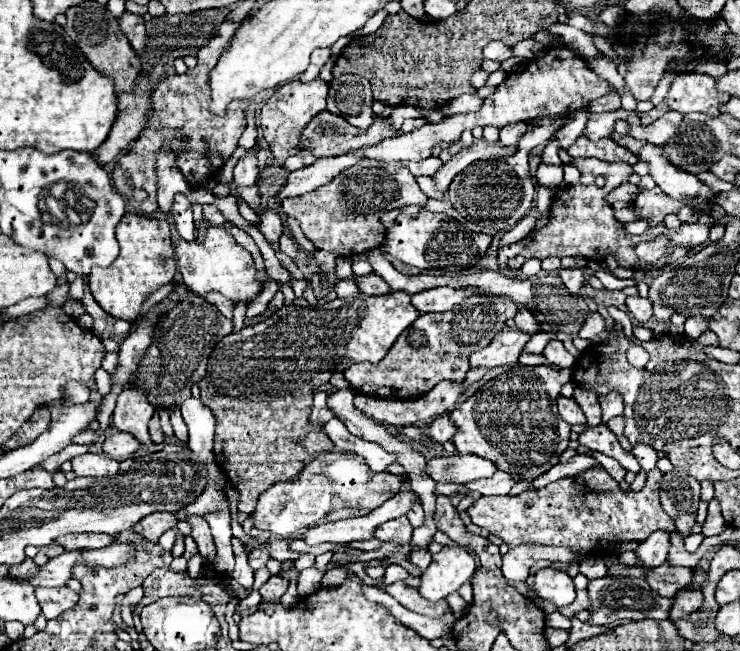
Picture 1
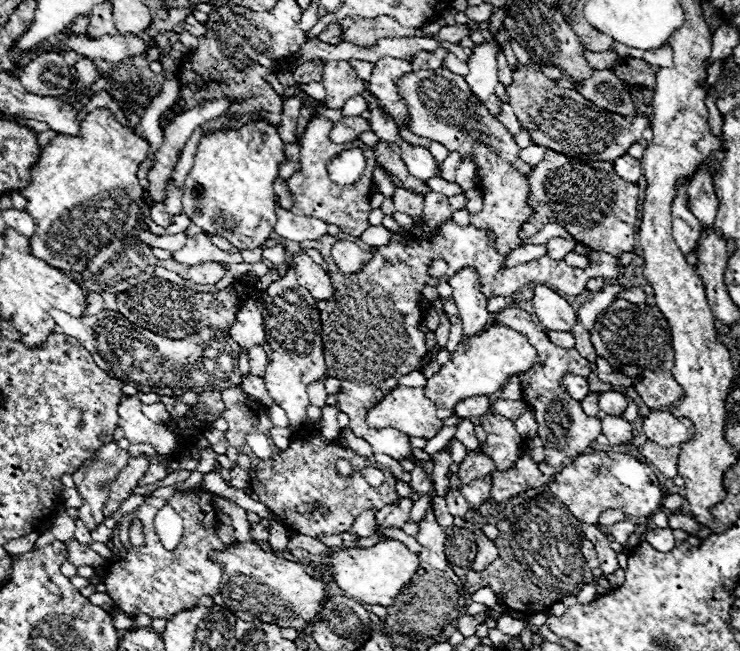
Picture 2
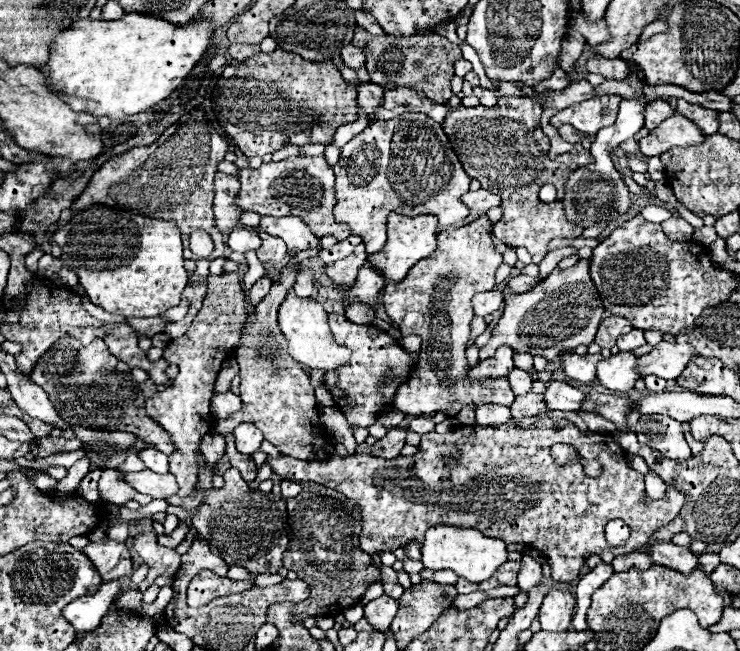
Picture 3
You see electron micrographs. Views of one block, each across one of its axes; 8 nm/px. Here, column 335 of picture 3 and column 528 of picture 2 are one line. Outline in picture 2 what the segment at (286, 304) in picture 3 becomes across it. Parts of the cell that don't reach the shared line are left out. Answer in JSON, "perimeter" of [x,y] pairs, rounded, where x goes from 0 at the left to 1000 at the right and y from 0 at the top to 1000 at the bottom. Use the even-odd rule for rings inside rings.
{"perimeter":[[[665,498],[657,510],[649,516],[638,516],[632,522],[624,522],[608,550],[603,562],[595,565],[592,575],[578,581],[573,599],[576,608],[589,621],[595,645],[614,639],[614,624],[635,608],[662,608],[668,605],[681,587],[703,571],[711,571],[724,556],[724,535],[716,535],[708,513],[681,501],[681,498]]]}

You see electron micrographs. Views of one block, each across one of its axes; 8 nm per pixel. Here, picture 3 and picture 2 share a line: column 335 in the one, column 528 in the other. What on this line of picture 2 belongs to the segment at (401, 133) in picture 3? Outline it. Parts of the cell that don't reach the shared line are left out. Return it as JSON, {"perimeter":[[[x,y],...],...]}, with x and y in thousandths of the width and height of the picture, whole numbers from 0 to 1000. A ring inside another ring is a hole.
{"perimeter":[[[586,108],[554,111],[538,123],[538,144],[549,157],[554,169],[551,200],[562,209],[586,215],[600,221],[608,233],[622,233],[622,240],[641,237],[646,246],[646,270],[649,292],[654,298],[651,326],[641,329],[635,344],[643,350],[662,350],[670,356],[670,387],[678,393],[689,390],[700,375],[703,344],[719,329],[719,320],[711,313],[714,280],[705,273],[708,264],[716,264],[719,255],[700,243],[703,227],[697,224],[689,203],[673,187],[673,181],[662,178],[654,160],[643,157],[641,144],[632,138],[632,129],[624,117],[611,114],[605,108],[605,120],[589,114]]]}

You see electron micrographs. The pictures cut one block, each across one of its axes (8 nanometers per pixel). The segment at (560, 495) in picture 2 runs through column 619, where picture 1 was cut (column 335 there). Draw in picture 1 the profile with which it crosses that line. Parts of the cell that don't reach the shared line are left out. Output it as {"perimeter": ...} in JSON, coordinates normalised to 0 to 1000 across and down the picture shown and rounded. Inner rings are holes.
{"perimeter":[[[441,694],[414,713],[400,737],[370,743],[351,759],[349,777],[343,783],[343,808],[362,814],[373,826],[392,826],[403,814],[430,805],[438,790],[449,783],[505,783],[511,774],[519,774],[522,768],[527,768],[527,762],[538,759],[541,747],[541,731],[532,731],[527,725],[503,725],[484,697]]]}

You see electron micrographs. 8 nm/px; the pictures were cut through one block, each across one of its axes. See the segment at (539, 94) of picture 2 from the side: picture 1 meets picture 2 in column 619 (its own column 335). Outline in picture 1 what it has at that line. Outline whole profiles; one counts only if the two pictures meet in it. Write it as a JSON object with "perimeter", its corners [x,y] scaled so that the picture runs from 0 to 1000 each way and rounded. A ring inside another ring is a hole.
{"perimeter":[[[432,172],[427,175],[416,194],[408,200],[408,209],[405,209],[405,227],[408,230],[416,230],[424,243],[454,243],[454,240],[462,240],[462,237],[470,237],[470,233],[478,233],[478,230],[486,230],[486,227],[495,227],[495,224],[505,224],[505,221],[514,221],[516,215],[522,212],[532,212],[538,209],[541,203],[530,197],[530,187],[527,181],[505,181],[503,194],[497,194],[495,200],[486,200],[486,197],[476,197],[462,178],[451,178],[449,172]]]}

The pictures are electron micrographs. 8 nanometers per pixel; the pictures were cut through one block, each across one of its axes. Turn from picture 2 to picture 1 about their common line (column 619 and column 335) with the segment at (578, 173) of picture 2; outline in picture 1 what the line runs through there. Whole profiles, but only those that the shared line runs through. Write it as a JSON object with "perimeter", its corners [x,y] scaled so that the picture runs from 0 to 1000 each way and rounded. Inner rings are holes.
{"perimeter":[[[489,243],[478,255],[462,261],[435,289],[427,289],[414,301],[381,307],[378,320],[384,329],[397,332],[405,341],[411,359],[427,378],[427,384],[441,384],[454,393],[478,393],[516,375],[522,350],[516,347],[514,332],[519,326],[554,313],[573,316],[576,307],[578,301],[565,289],[562,273],[554,270],[541,249]]]}

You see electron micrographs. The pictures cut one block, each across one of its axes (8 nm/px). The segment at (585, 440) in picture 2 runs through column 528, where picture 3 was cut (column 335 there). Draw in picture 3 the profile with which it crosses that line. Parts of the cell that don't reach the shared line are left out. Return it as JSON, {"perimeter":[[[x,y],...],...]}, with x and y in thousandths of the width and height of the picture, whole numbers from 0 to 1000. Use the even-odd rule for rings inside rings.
{"perimeter":[[[446,482],[443,492],[451,525],[473,535],[473,553],[454,568],[443,568],[438,575],[438,590],[457,630],[468,639],[473,657],[500,657],[514,636],[532,630],[532,608],[538,596],[554,584],[559,553],[538,522],[530,522],[527,513],[511,507],[505,498],[478,498],[462,482]]]}

